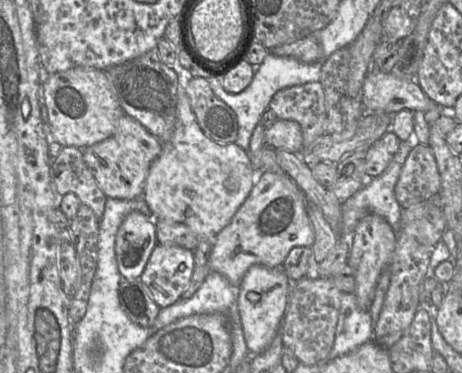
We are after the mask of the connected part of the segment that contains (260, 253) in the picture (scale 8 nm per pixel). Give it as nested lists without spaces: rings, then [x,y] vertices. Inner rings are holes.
[[[260,173],[230,223],[214,238],[207,264],[194,268],[181,299],[191,298],[211,271],[220,273],[237,289],[252,265],[281,267],[293,247],[311,247],[313,243],[314,232],[306,213],[304,193],[285,173]]]

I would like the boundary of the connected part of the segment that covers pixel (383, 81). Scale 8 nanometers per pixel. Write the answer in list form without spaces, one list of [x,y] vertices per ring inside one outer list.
[[[371,71],[365,78],[361,102],[366,112],[384,112],[389,115],[394,115],[405,109],[412,112],[421,111],[426,113],[431,108],[438,106],[425,95],[415,80],[404,80],[392,73],[379,71]]]

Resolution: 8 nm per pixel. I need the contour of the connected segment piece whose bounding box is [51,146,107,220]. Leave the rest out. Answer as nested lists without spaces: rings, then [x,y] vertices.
[[[64,146],[57,158],[52,159],[51,177],[56,193],[75,193],[82,204],[92,209],[101,220],[107,197],[83,158],[83,150],[74,146]]]

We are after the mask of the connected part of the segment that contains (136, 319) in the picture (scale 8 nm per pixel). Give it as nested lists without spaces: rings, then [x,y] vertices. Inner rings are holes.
[[[122,277],[118,296],[122,310],[133,323],[141,327],[153,326],[160,307],[140,280],[127,280]]]

